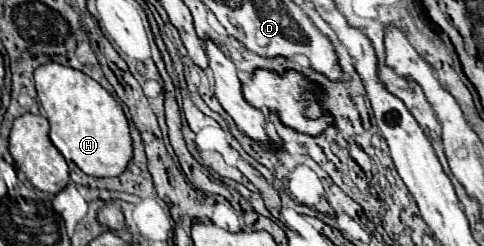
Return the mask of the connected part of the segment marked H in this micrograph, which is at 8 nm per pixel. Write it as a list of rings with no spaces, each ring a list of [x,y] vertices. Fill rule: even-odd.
[[[48,62],[38,66],[34,70],[34,82],[36,82],[38,100],[50,122],[50,140],[62,152],[62,156],[66,160],[72,160],[84,174],[90,176],[112,178],[114,174],[122,174],[122,170],[126,170],[126,162],[130,162],[130,130],[124,110],[112,98],[112,94],[84,72],[74,70],[70,66],[62,66],[58,62]]]

